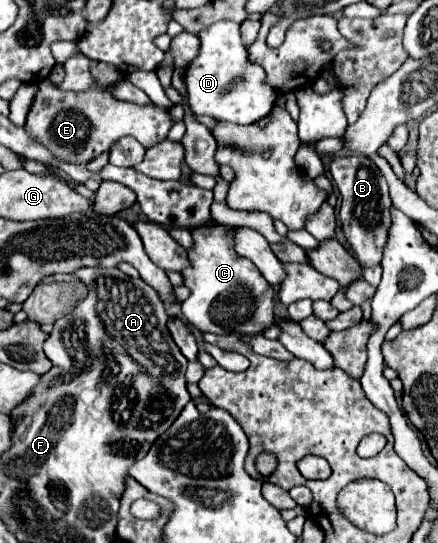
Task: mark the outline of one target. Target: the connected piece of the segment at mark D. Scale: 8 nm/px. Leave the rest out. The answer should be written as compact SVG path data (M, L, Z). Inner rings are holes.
M224 20L204 28L198 36L200 52L184 70L188 104L192 112L196 116L206 114L236 124L252 124L268 116L268 110L274 104L274 92L268 84L264 84L264 68L258 64L248 64L246 48L240 42L240 26ZM240 76L244 76L244 80L240 80ZM232 80L240 80L240 84L232 88Z

